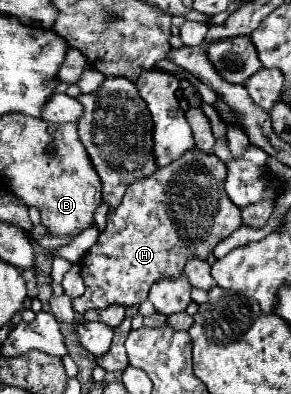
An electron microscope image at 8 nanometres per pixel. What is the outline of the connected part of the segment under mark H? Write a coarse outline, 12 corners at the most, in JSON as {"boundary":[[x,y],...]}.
{"boundary":[[194,147],[132,183],[74,311],[140,305],[240,227]]}

